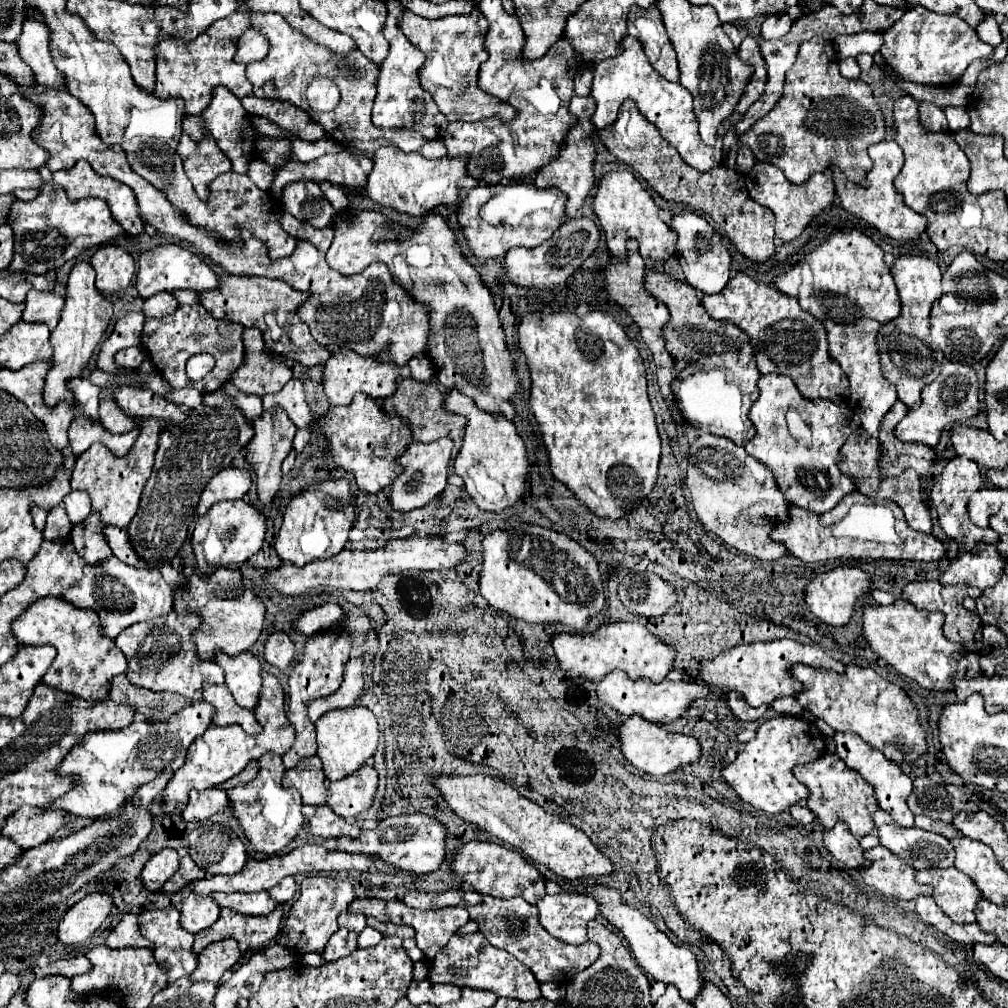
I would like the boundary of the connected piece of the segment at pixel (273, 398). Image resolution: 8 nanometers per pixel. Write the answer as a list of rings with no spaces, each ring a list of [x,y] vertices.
[[[291,379],[279,393],[271,393],[263,397],[263,410],[269,411],[273,407],[285,409],[297,427],[309,425],[312,418],[310,408],[307,407],[307,401],[305,401],[303,383],[299,379]]]

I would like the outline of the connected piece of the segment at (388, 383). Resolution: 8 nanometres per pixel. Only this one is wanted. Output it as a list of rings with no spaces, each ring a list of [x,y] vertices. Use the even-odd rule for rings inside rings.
[[[339,349],[327,363],[325,363],[325,375],[323,375],[323,389],[331,405],[349,405],[353,401],[355,393],[365,393],[375,399],[385,399],[395,393],[395,381],[401,369],[397,369],[395,363],[383,363],[373,357],[363,357],[355,353],[353,349]]]

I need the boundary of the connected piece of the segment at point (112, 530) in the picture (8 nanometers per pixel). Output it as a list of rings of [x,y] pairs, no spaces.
[[[105,527],[105,535],[117,559],[131,567],[151,567],[147,561],[139,561],[139,557],[135,557],[135,549],[127,537],[127,527]]]

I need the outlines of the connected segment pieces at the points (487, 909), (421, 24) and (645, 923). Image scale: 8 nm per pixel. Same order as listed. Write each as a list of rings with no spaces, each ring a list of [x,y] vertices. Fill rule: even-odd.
[[[483,897],[483,905],[467,907],[473,921],[479,923],[479,931],[487,937],[487,941],[497,947],[511,953],[515,959],[519,959],[525,967],[529,967],[539,983],[555,981],[555,983],[567,983],[571,977],[575,977],[579,971],[587,969],[595,959],[599,957],[599,945],[587,941],[583,945],[567,945],[555,937],[551,937],[541,925],[535,905],[515,897],[515,899],[497,899],[497,897]]]
[[[477,7],[471,15],[449,15],[441,19],[423,19],[411,11],[405,11],[401,19],[401,29],[405,37],[409,37],[409,41],[419,47],[427,57],[421,67],[423,71],[419,69],[421,87],[431,93],[439,111],[447,117],[449,123],[481,121],[485,117],[499,117],[503,123],[509,123],[517,115],[515,107],[481,91],[477,85],[479,67],[489,57],[485,51],[487,25],[487,19]]]
[[[597,885],[597,887],[591,887],[587,893],[591,893],[591,897],[595,897],[595,901],[601,905],[601,913],[605,915],[605,919],[611,921],[611,925],[615,925],[625,935],[635,959],[645,969],[645,973],[649,973],[655,981],[675,985],[679,989],[679,993],[683,995],[683,999],[693,1003],[695,997],[703,989],[703,979],[701,979],[701,973],[699,973],[699,967],[697,967],[697,959],[689,951],[689,947],[673,945],[669,941],[669,937],[665,933],[661,933],[659,929],[655,929],[655,925],[643,913],[639,913],[631,905],[625,905],[619,891]]]

